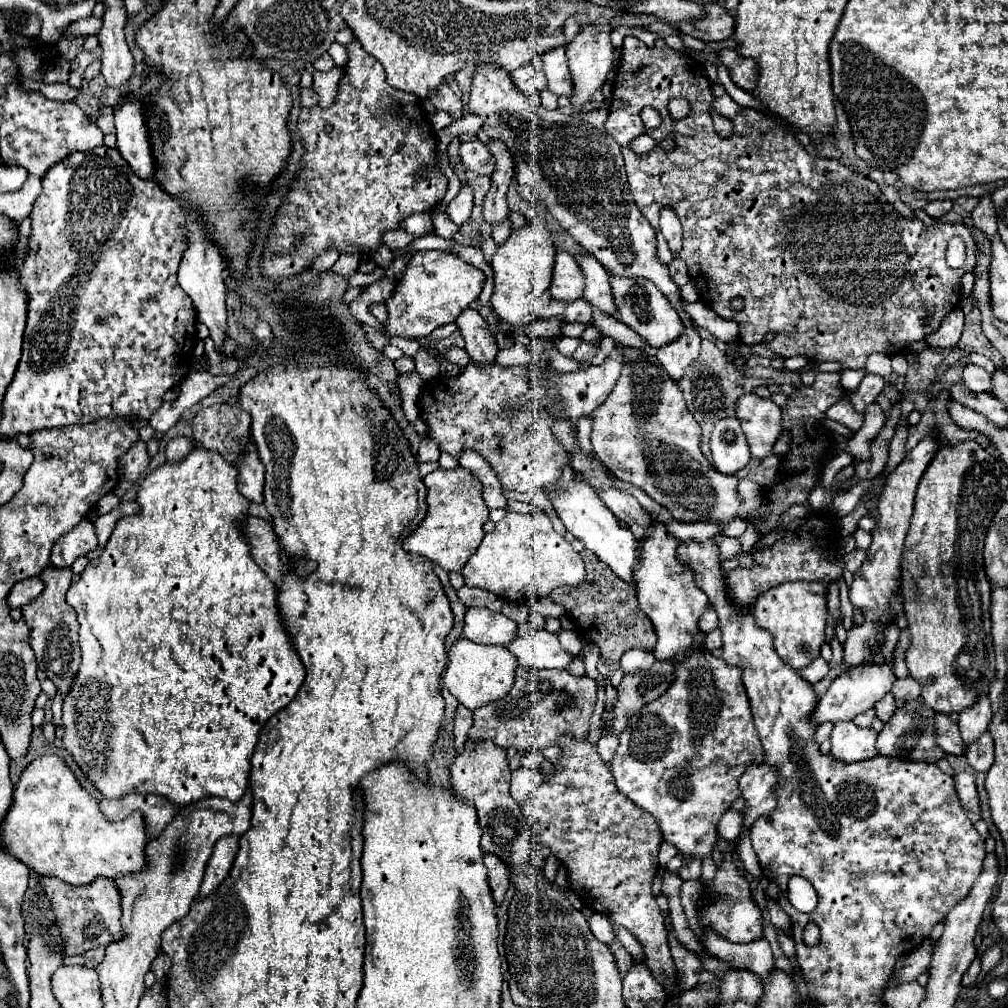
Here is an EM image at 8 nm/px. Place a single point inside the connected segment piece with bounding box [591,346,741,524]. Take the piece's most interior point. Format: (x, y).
(643, 432)

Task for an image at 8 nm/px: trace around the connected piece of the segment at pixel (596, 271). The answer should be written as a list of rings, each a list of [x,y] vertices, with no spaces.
[[[589,254],[583,256],[575,256],[577,262],[581,264],[583,272],[585,272],[585,300],[599,308],[601,312],[605,312],[607,316],[613,316],[617,312],[615,302],[613,302],[613,294],[611,294],[611,286],[609,286],[609,274],[607,270]]]

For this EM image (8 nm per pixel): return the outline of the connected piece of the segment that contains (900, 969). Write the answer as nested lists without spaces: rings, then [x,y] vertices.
[[[923,940],[915,952],[897,960],[897,966],[895,966],[891,978],[897,978],[897,982],[917,980],[919,974],[927,972],[929,962],[931,962],[931,952],[933,952],[933,944],[929,940]]]

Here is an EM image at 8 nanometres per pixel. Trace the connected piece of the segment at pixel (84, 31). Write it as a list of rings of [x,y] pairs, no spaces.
[[[83,18],[81,22],[73,22],[73,26],[69,26],[69,30],[65,30],[63,38],[81,38],[81,36],[89,36],[89,34],[97,34],[101,28],[101,20],[99,18]]]

